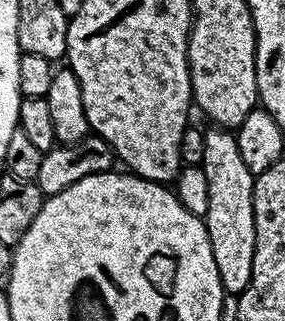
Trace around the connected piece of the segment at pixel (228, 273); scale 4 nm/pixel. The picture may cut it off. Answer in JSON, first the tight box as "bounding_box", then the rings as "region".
{"bounding_box":[202,126,255,294],"region":[[[211,126],[204,131],[205,138],[205,158],[202,162],[203,173],[205,174],[205,182],[209,182],[209,206],[205,223],[207,225],[207,233],[209,234],[209,246],[213,250],[213,262],[217,262],[217,274],[221,278],[221,286],[224,293],[238,294],[245,290],[245,286],[249,286],[249,278],[253,278],[253,250],[255,249],[255,223],[253,222],[253,186],[255,185],[255,175],[249,170],[249,166],[245,166],[245,162],[241,159],[241,150],[235,141],[235,132],[218,126]]]}

